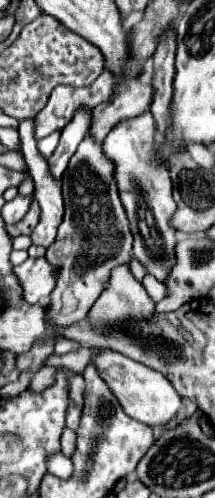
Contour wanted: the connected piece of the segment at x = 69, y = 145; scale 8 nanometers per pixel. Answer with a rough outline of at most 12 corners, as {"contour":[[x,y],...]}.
{"contour":[[79,108],[61,130],[59,146],[49,158],[61,178],[81,138],[89,132],[91,110]]}

